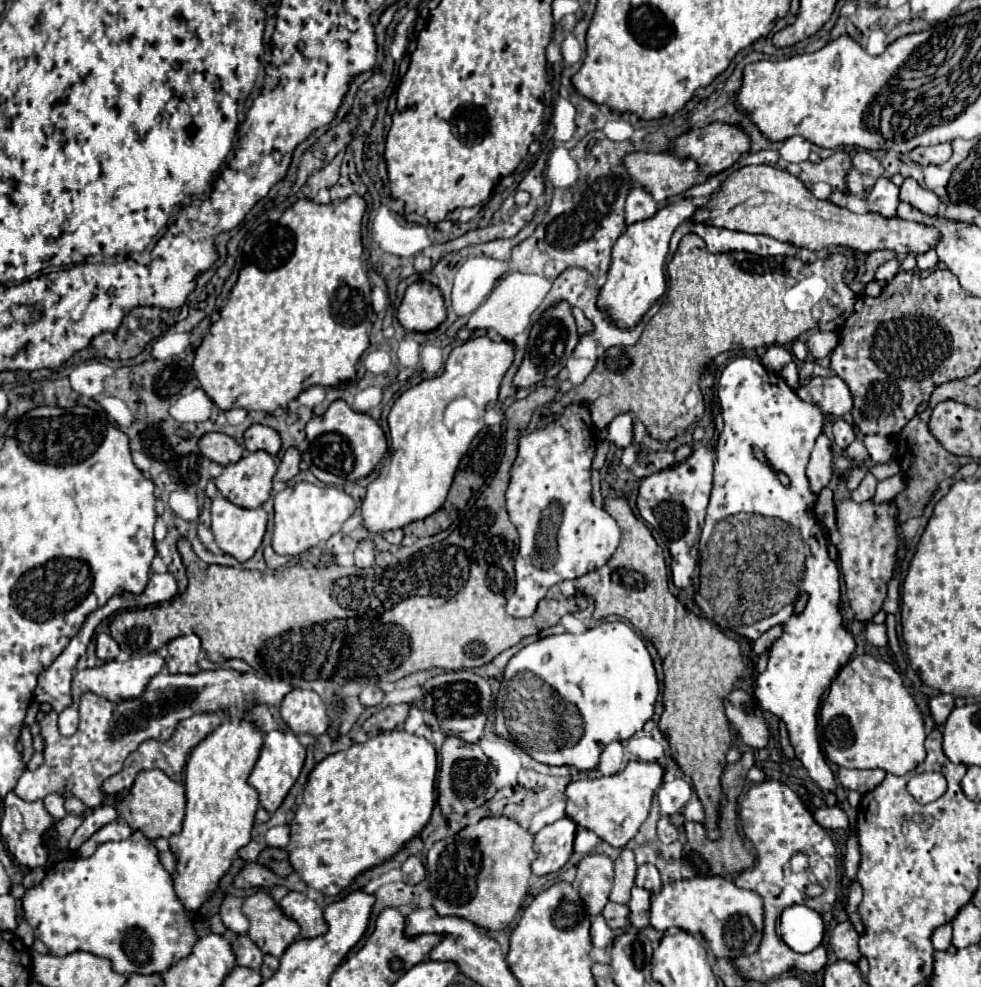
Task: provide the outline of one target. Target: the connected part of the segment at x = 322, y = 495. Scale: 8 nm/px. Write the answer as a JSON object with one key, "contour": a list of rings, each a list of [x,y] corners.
{"contour":[[[297,482],[275,494],[275,526],[273,526],[273,550],[279,556],[297,556],[337,534],[343,522],[355,512],[355,502],[349,494],[335,486],[315,486],[309,482]]]}

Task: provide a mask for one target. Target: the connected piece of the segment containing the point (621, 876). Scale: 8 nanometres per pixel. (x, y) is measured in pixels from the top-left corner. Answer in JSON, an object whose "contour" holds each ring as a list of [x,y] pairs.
{"contour":[[[625,848],[615,860],[615,880],[611,890],[611,902],[619,902],[619,904],[629,902],[631,888],[635,886],[635,872],[637,872],[635,854]]]}

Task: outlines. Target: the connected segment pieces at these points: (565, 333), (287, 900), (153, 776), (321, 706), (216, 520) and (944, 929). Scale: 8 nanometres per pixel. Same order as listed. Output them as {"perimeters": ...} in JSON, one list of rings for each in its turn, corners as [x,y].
{"perimeters":[[[[559,302],[559,306],[545,310],[541,314],[541,318],[535,322],[535,326],[531,328],[529,346],[527,346],[523,364],[519,366],[519,370],[513,378],[513,386],[515,388],[531,388],[545,378],[555,378],[565,368],[577,342],[579,342],[579,334],[577,334],[575,318],[571,314],[571,306],[567,306],[567,302]]],[[[289,892],[281,902],[279,908],[283,914],[291,920],[295,920],[301,926],[301,932],[305,938],[315,938],[319,934],[327,932],[327,924],[323,918],[323,906],[315,900],[307,898],[307,894],[301,892]]],[[[145,770],[139,772],[133,783],[133,788],[117,805],[119,817],[123,819],[133,830],[143,832],[149,840],[151,838],[169,838],[177,834],[183,826],[185,818],[185,786],[179,782],[173,782],[163,770]]],[[[293,688],[281,702],[281,718],[295,734],[321,736],[329,728],[327,709],[329,706],[313,690]]],[[[217,496],[211,502],[211,516],[215,540],[225,554],[245,562],[261,546],[269,520],[263,508],[241,508],[227,498]]],[[[945,924],[939,930],[935,930],[933,944],[937,950],[943,950],[943,952],[949,950],[949,946],[951,946],[951,924]]]]}

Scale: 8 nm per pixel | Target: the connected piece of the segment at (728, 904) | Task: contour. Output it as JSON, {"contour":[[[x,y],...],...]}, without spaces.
{"contour":[[[723,876],[693,878],[663,884],[659,894],[651,898],[651,926],[667,930],[677,926],[691,934],[703,934],[703,940],[717,958],[737,958],[755,954],[763,938],[763,898],[753,890],[735,886]]]}

